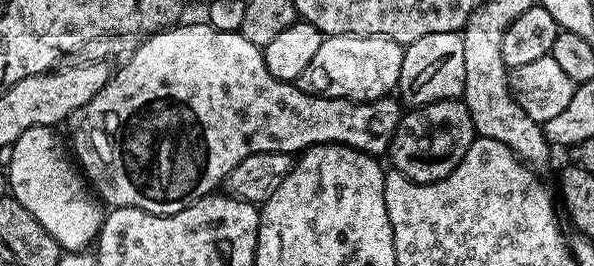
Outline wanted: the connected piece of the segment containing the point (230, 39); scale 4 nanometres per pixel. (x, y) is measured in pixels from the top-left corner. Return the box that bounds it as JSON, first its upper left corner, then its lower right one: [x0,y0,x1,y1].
[66,22,402,216]

